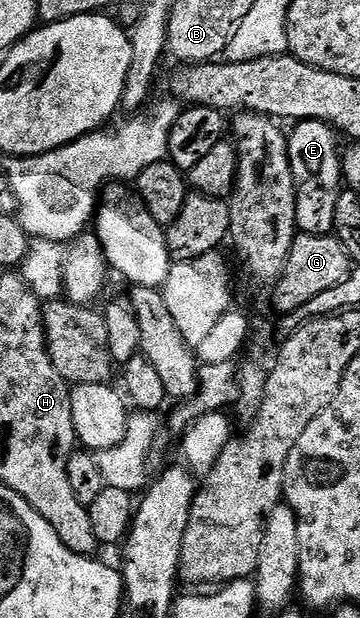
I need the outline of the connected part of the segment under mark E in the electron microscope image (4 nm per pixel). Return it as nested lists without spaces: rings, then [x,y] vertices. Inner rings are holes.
[[[301,122],[287,134],[289,164],[295,177],[295,224],[301,234],[331,234],[337,216],[337,196],[344,189],[340,135],[324,122]]]

